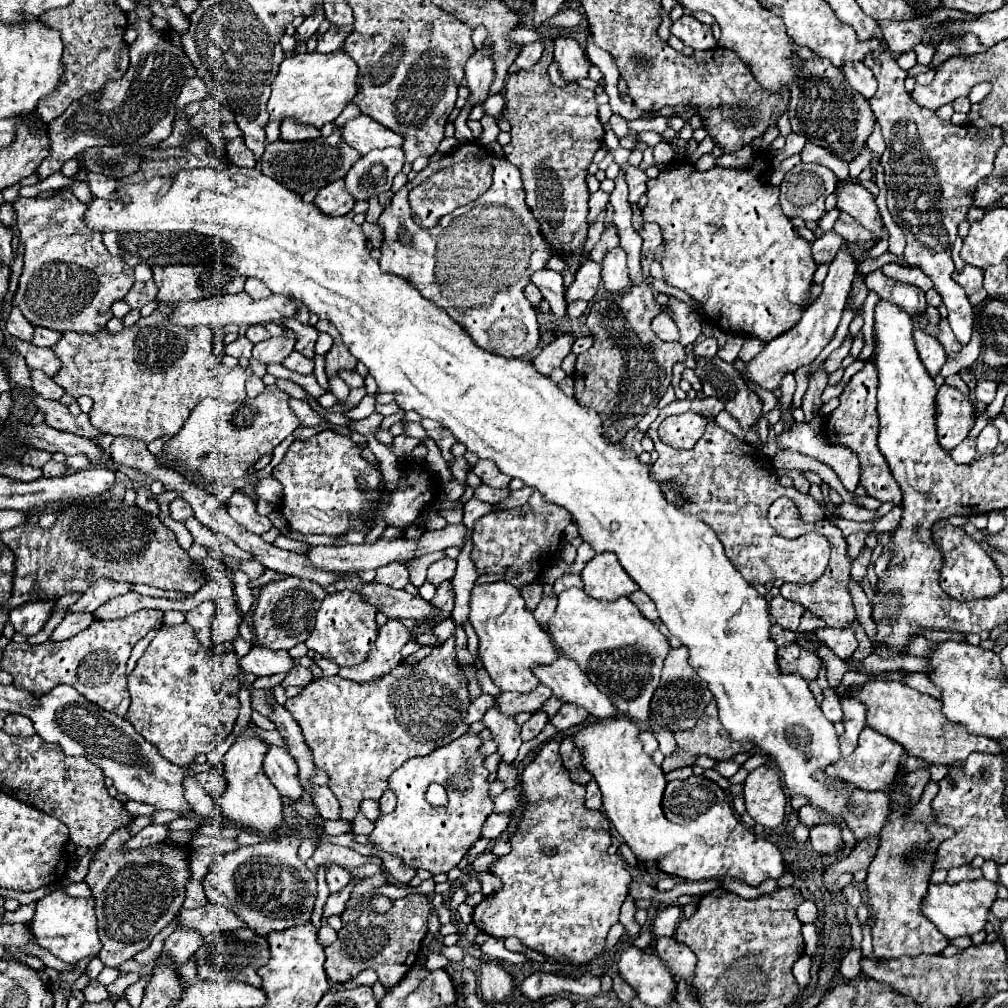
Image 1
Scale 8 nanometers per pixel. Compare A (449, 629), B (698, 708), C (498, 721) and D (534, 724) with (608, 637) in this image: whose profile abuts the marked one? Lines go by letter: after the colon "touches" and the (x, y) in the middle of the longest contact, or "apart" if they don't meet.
A: apart
B: touches (659, 681)
C: apart
D: apart

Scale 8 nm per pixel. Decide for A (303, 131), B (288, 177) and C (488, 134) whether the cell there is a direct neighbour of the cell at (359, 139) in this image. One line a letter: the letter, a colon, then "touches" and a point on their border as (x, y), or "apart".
A: apart
B: touches (349, 144)
C: apart

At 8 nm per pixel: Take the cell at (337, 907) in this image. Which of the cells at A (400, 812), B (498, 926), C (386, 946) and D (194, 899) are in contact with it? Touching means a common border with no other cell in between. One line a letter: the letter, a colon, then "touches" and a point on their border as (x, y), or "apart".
A: apart
B: apart
C: touches (349, 896)
D: apart

